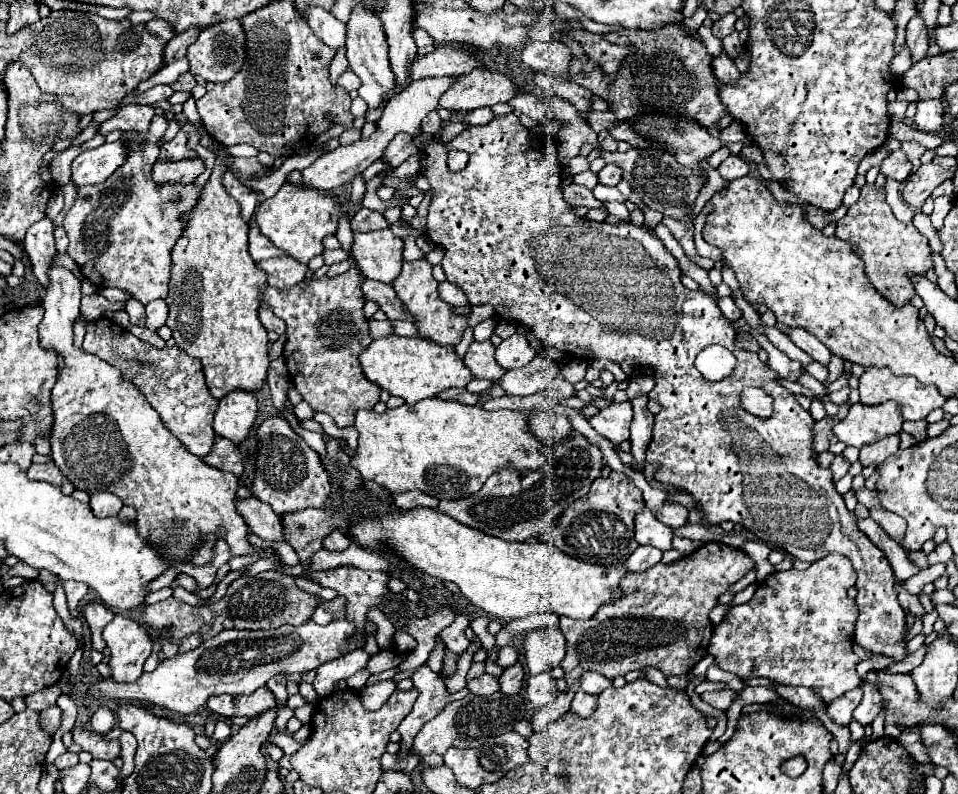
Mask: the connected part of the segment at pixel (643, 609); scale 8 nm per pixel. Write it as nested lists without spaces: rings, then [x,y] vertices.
[[[707,543],[677,563],[657,563],[643,573],[629,571],[619,583],[623,597],[603,605],[595,617],[587,621],[561,617],[559,629],[567,639],[567,655],[561,665],[567,691],[559,693],[555,703],[535,711],[531,717],[533,731],[543,731],[549,723],[569,711],[571,699],[579,689],[579,677],[585,671],[597,671],[607,679],[643,667],[655,667],[665,677],[687,675],[707,653],[713,635],[713,625],[707,615],[715,607],[717,597],[735,581],[745,577],[753,567],[755,561],[743,551],[723,543]]]

